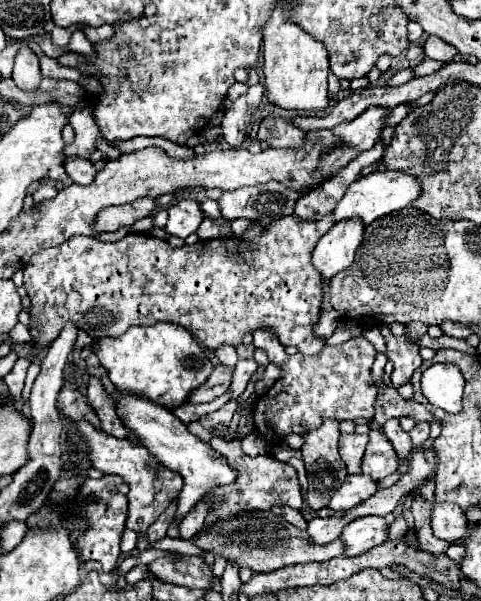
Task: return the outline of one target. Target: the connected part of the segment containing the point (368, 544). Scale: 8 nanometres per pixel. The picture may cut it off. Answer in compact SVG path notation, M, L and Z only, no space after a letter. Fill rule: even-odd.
M364 516L350 526L344 526L340 540L344 544L344 556L358 556L362 552L368 552L370 548L382 544L386 540L388 526L384 518L378 516Z

